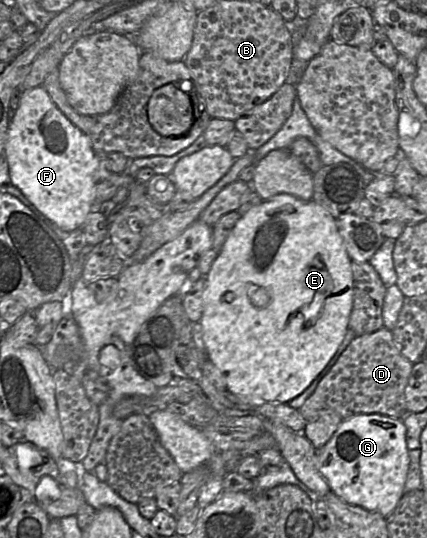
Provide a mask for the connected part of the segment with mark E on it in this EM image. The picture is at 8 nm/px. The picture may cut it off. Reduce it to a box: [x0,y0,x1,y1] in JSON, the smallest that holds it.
[200,194,353,403]

